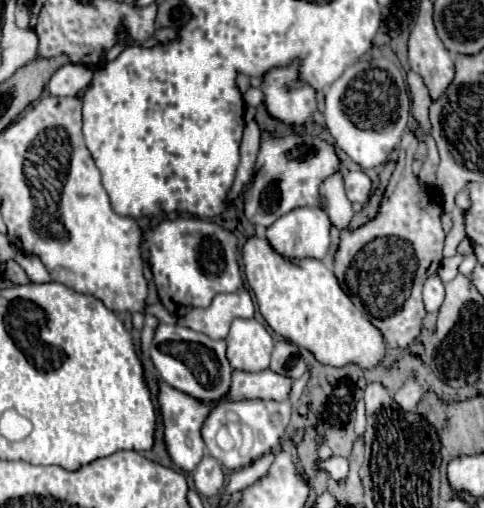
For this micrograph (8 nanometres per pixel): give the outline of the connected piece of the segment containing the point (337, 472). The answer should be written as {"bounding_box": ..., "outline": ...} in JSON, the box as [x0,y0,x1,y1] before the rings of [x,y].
{"bounding_box":[315,456,348,480],"outline":[[[332,456],[328,460],[318,460],[315,468],[326,470],[334,480],[340,480],[348,474],[348,460],[344,456]]]}

